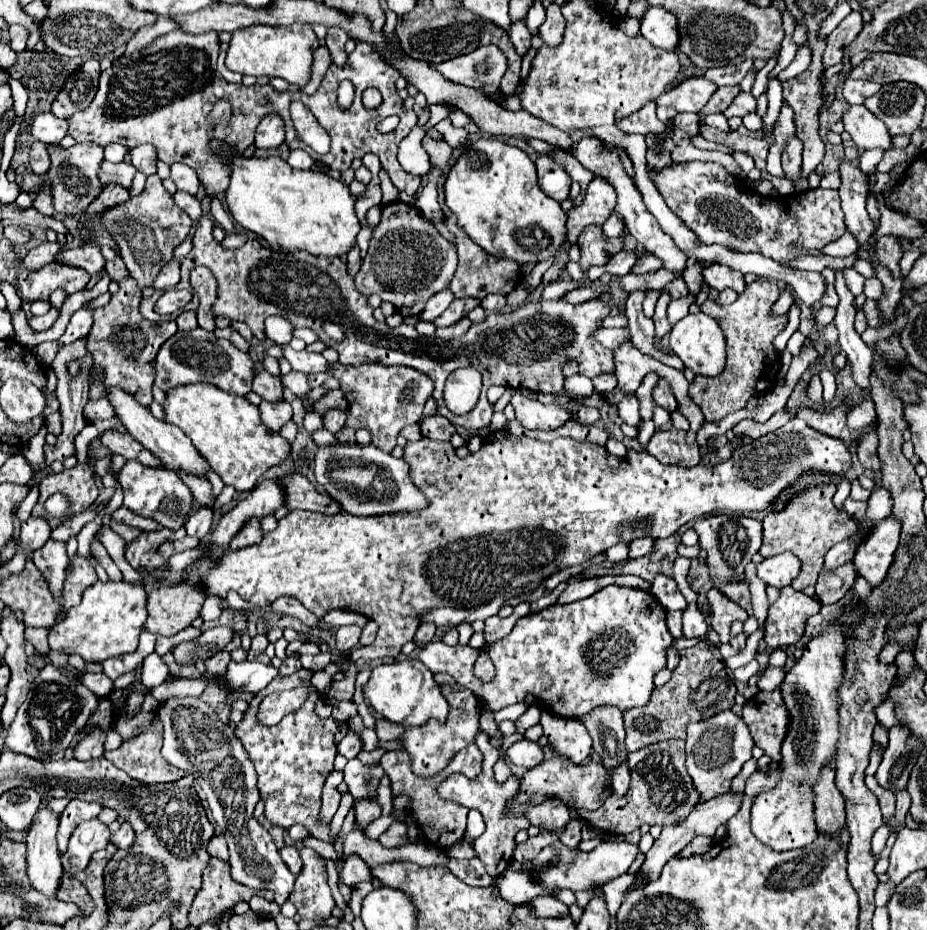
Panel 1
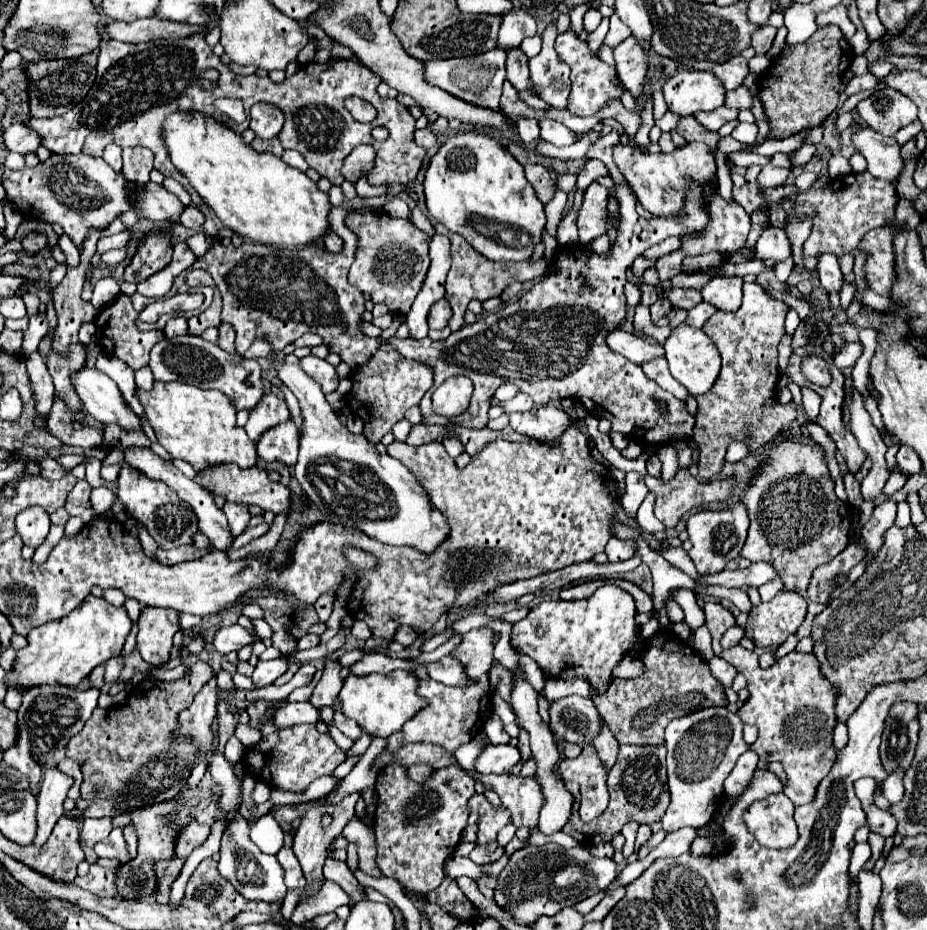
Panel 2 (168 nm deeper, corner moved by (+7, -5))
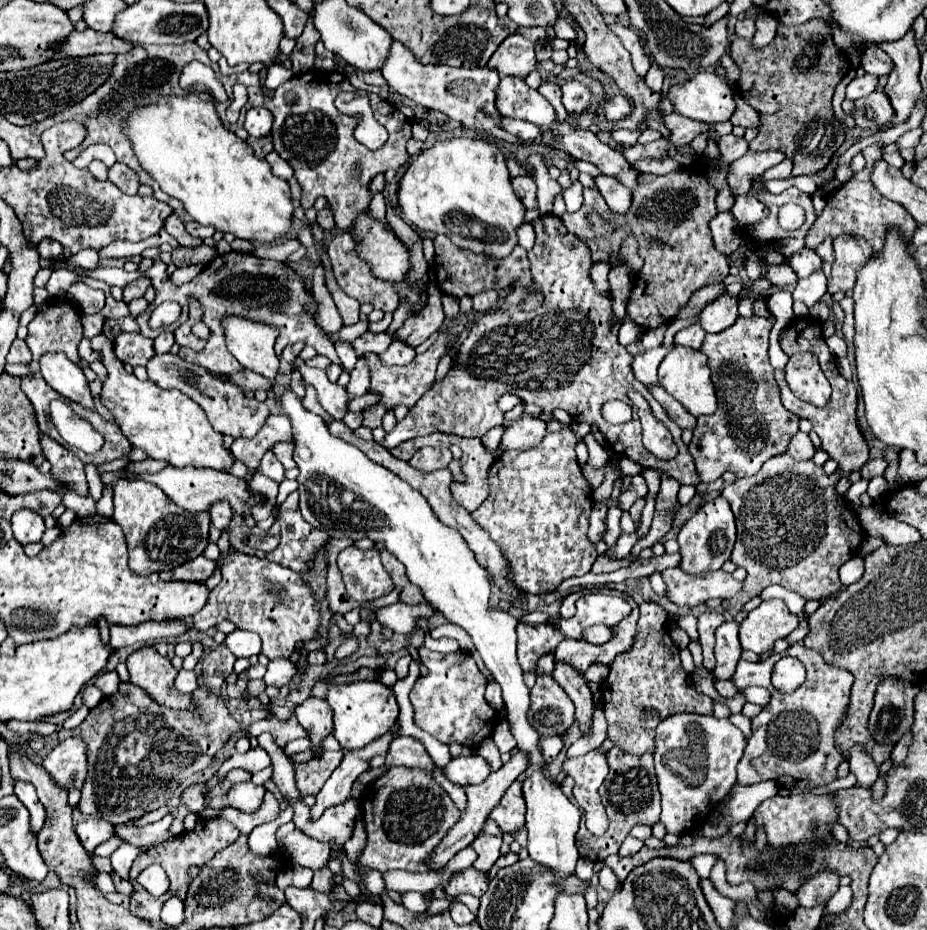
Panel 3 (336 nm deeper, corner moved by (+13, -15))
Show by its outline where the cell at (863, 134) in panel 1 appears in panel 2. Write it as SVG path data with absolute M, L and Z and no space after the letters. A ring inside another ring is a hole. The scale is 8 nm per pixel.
M859 126L851 142L857 152L861 152L869 164L869 172L875 178L883 180L897 180L899 172L903 168L903 160L899 156L899 144L895 138L881 136L879 132L871 130L869 126Z

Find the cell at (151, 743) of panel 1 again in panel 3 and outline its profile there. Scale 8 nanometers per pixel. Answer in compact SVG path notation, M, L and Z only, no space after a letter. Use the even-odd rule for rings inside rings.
M121 682L115 694L105 696L99 706L91 708L89 716L79 728L73 732L59 732L59 740L79 736L89 748L89 772L81 790L79 810L89 816L101 816L111 824L137 820L173 798L175 788L185 778L205 770L217 752L239 730L245 730L251 736L269 732L281 748L293 738L307 738L301 726L297 732L295 716L287 721L273 716L270 720L263 719L243 726L229 714L225 702L207 692L203 686L193 692L193 700L199 706L197 712L171 710L153 702L131 682Z

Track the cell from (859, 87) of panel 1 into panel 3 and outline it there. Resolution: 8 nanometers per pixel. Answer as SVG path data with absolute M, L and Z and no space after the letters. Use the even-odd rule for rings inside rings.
M873 74L857 76L857 78L851 80L849 86L847 86L847 98L849 98L849 100L863 98L863 96L871 94L875 88L877 88L877 76L873 76Z

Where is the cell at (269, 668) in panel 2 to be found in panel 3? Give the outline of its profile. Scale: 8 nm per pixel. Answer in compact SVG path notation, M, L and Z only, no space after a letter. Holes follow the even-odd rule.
M277 658L277 660L269 660L267 674L263 680L269 686L283 688L283 686L289 686L293 682L293 676L297 674L299 674L299 668L289 658Z

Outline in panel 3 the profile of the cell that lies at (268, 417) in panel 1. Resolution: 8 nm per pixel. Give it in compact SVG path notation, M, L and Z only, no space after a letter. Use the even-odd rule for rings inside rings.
M279 442L279 444L275 444L271 450L275 452L277 460L283 464L285 470L295 468L295 460L293 460L293 444L289 444L289 442Z

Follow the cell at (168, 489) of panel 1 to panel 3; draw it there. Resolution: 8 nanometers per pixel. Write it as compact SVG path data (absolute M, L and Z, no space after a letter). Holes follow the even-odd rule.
M119 480L113 488L115 514L113 520L123 528L129 548L129 568L141 576L177 568L199 554L209 544L209 516L207 512L185 512L177 508L165 492L143 480Z

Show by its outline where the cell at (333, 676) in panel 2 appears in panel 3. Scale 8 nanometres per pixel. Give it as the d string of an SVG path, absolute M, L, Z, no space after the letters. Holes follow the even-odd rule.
M309 698L295 708L295 716L309 734L309 742L311 742L309 750L313 752L313 758L321 756L323 754L321 742L333 730L333 710L329 708L329 704L325 700Z

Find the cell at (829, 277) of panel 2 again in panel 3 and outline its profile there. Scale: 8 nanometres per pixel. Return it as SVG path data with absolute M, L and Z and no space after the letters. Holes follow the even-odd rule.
M803 248L803 250L795 252L793 256L789 256L789 266L793 268L793 272L799 278L807 278L813 270L821 268L821 258L813 250Z

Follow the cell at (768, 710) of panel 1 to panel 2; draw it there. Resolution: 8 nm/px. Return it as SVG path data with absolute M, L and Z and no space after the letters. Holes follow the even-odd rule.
M743 646L723 650L721 658L725 658L747 676L747 688L751 694L749 700L737 710L737 714L743 722L749 722L759 728L759 736L751 744L751 750L757 752L759 760L777 760L783 764L787 774L787 786L783 792L795 806L813 802L819 782L829 774L835 762L833 726L837 722L837 690L819 672L817 658L813 654L803 656L793 650L767 670L759 666L757 652L747 650Z

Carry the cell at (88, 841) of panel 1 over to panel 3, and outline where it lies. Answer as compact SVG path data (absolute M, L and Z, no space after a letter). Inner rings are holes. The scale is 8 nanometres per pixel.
M87 818L75 824L75 832L79 836L79 842L85 846L87 852L93 852L95 846L99 846L101 842L109 840L113 834L113 824L109 824L107 820L101 818Z

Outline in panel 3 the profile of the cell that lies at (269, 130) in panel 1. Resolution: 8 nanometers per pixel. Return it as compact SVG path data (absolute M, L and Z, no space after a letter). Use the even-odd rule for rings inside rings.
M249 108L245 114L245 130L249 136L267 136L271 134L273 116L267 108Z

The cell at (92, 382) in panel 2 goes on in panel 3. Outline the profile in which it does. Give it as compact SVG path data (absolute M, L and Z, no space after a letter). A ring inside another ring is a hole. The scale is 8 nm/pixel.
M61 352L43 354L39 358L39 368L45 382L51 388L55 388L61 396L65 396L67 400L79 402L85 408L93 408L93 396L85 374L65 354Z

